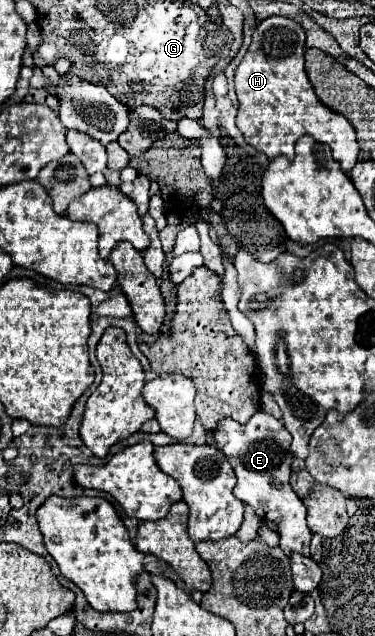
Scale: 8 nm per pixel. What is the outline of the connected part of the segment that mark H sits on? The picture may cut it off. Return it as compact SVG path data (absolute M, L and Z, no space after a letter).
M271 16L255 28L253 42L235 70L235 92L239 98L237 128L243 132L247 144L261 150L271 160L277 156L291 158L295 142L309 134L317 142L329 144L341 170L351 172L359 156L355 128L343 114L327 110L325 104L319 102L305 74L303 54L305 32L299 22Z

